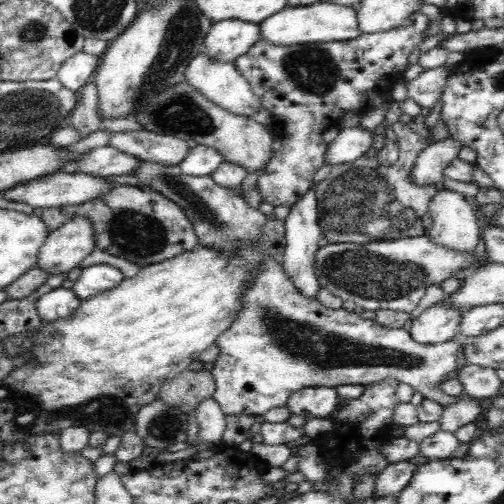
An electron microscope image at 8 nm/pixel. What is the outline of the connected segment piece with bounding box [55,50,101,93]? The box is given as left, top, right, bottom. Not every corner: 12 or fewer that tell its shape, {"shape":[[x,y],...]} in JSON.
{"shape":[[82,50],[63,62],[55,77],[78,92],[94,77],[98,56]]}

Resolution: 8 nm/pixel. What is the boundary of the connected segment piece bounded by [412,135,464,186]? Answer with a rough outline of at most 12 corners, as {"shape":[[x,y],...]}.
{"shape":[[450,135],[429,143],[413,164],[413,182],[444,180],[464,146]]}

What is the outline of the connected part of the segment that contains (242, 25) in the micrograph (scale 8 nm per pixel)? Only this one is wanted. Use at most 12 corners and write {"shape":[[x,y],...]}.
{"shape":[[212,23],[203,51],[234,61],[259,39],[259,26]]}

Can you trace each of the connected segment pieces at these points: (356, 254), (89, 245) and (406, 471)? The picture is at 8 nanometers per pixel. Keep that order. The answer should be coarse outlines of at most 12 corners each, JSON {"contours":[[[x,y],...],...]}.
{"contours":[[[426,235],[326,244],[320,286],[369,311],[410,314],[477,261]],[[76,215],[48,233],[36,265],[50,275],[79,266],[96,245]],[[386,466],[375,478],[373,497],[397,495],[416,467]]]}

